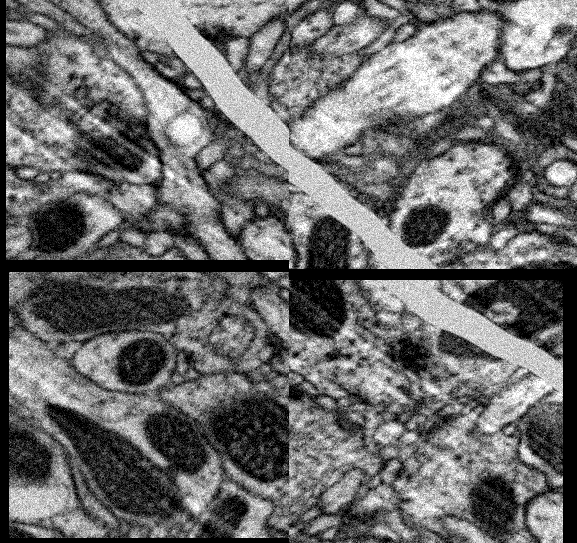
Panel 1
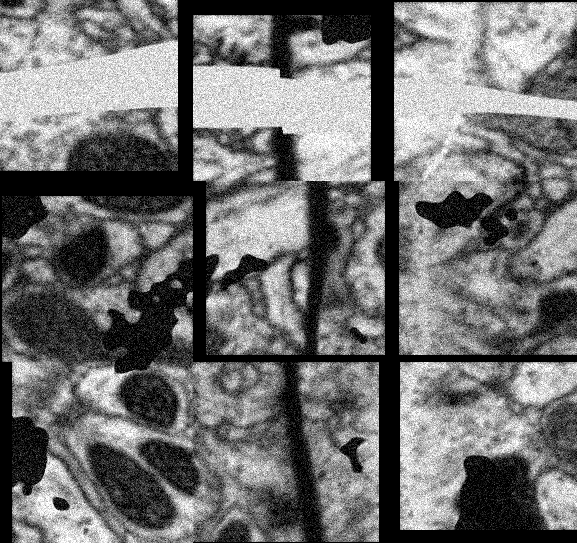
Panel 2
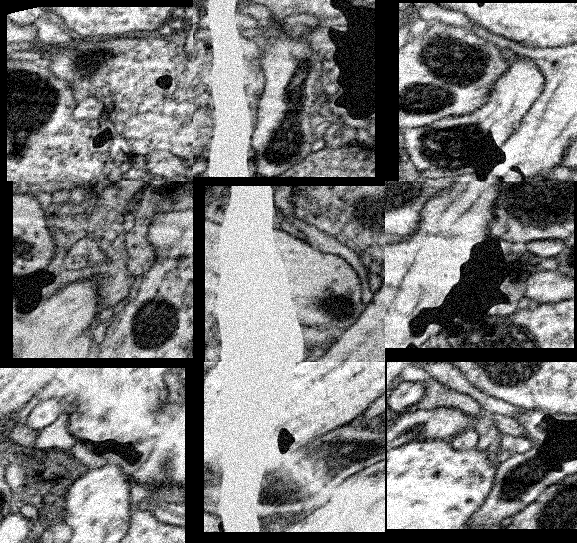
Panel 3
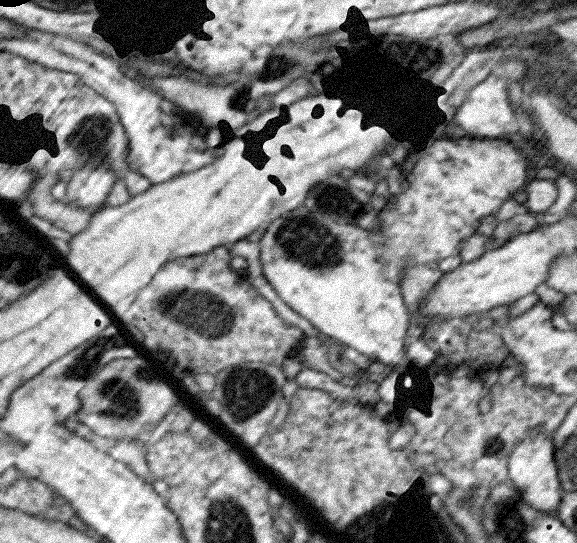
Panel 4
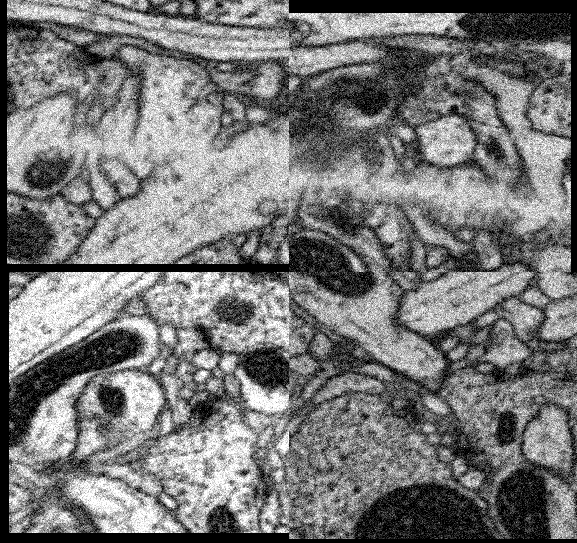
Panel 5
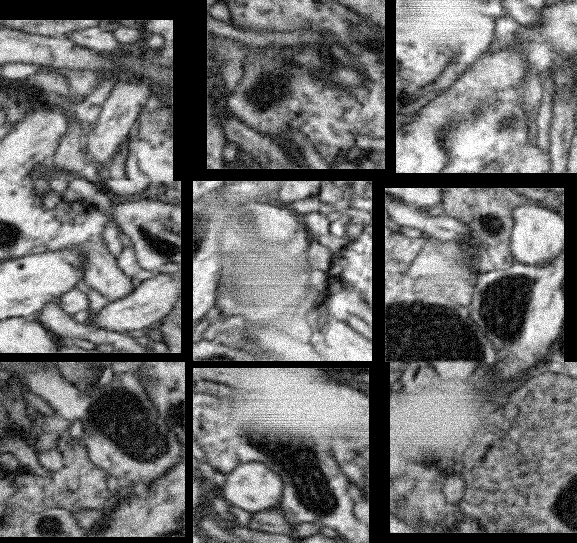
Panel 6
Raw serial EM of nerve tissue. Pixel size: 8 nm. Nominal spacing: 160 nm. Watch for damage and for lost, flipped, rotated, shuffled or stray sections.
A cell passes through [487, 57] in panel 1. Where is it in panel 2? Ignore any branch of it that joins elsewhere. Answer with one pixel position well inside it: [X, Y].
[322, 157]

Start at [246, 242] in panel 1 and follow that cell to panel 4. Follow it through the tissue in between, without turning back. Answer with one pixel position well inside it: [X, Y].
[346, 279]

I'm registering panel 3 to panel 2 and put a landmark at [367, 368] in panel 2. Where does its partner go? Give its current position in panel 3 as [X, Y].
[155, 206]

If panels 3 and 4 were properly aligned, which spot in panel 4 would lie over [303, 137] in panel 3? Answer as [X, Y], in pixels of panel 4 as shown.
[232, 391]

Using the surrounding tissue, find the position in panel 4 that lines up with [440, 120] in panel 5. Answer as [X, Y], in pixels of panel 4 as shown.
[463, 99]

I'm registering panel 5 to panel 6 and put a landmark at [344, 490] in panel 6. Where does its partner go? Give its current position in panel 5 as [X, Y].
[525, 151]

